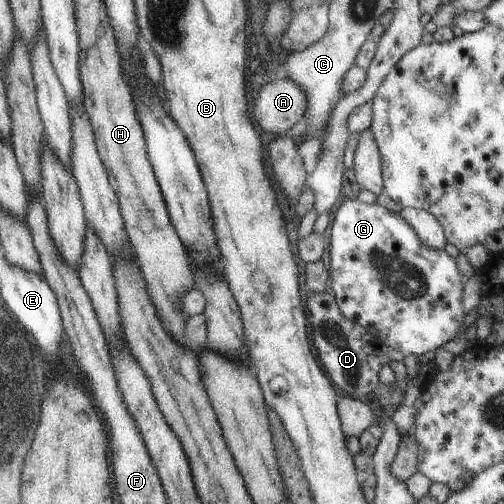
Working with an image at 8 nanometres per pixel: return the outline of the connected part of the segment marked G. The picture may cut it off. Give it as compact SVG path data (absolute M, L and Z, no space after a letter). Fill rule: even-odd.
M346 198L337 205L336 217L332 228L330 228L330 256L329 284L332 287L331 294L337 300L342 314L348 320L363 326L371 335L386 344L387 347L396 348L396 350L402 351L404 355L416 355L418 357L420 354L426 354L430 350L440 349L448 341L453 340L459 328L463 325L465 316L462 309L462 293L466 279L462 278L462 274L458 271L455 258L449 256L444 249L438 250L424 246L416 231L402 218L400 213L390 211L376 202L368 204L363 203L359 199Z

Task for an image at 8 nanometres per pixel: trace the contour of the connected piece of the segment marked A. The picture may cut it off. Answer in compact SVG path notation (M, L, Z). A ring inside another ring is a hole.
M279 75L258 92L252 119L266 132L284 135L297 122L304 122L307 94L291 78Z

